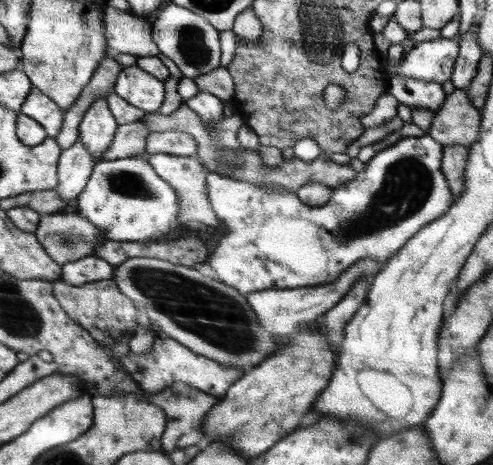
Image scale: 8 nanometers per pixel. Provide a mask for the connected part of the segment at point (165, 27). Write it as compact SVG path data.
M171 3L159 9L151 21L151 35L154 44L163 56L174 61L184 77L194 79L221 66L220 31L206 22L204 17L194 14L183 6Z

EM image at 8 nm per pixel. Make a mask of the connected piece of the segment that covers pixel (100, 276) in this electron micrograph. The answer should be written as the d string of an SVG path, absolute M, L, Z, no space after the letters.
M96 256L82 258L81 260L64 265L60 280L72 286L82 286L97 280L110 279L113 275L113 266Z

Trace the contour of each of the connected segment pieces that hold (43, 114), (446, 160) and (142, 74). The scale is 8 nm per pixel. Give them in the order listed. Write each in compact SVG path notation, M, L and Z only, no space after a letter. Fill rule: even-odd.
M33 87L32 92L25 98L25 104L21 106L19 112L40 123L48 132L49 139L54 139L61 133L65 120L64 111L49 95L36 87Z
M444 145L441 160L441 171L444 180L450 187L450 192L456 198L463 191L464 171L469 155L469 146L466 145Z
M124 66L112 92L121 95L126 102L133 103L140 110L154 113L162 106L165 84L154 78L149 71L137 66Z

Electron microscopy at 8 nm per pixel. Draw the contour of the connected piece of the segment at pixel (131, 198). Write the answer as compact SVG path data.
M145 156L97 162L85 190L75 199L77 212L84 214L94 226L101 227L108 240L151 240L158 234L165 235L187 227L179 221L181 198L170 184L158 177Z

